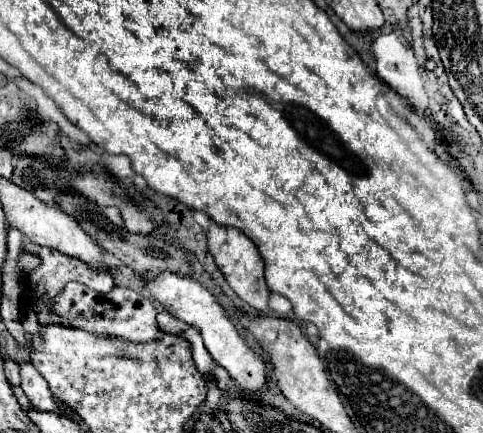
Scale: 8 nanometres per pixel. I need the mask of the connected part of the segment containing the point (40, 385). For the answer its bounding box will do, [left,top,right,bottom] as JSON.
[19,362,69,416]

